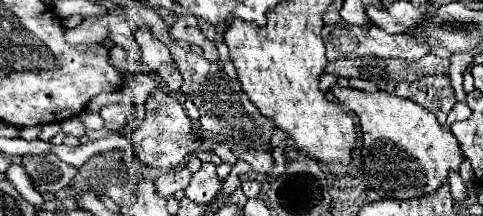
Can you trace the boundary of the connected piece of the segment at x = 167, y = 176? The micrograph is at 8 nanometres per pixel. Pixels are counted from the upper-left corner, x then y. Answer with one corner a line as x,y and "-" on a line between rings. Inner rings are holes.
180,167
180,169
172,169
172,171
166,171
166,173
160,173
154,181
154,187
158,191
158,195
162,197
170,197
174,195
176,191
180,189
186,189
188,183
190,183
190,177
192,173
186,169
186,167

